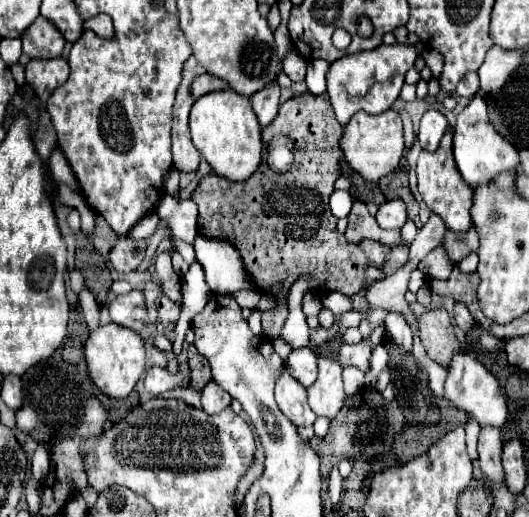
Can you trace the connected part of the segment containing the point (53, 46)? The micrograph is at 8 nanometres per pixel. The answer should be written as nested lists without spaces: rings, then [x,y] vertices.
[[[38,16],[20,38],[22,52],[30,58],[58,58],[66,44],[64,36],[54,28],[54,24],[42,16]]]

